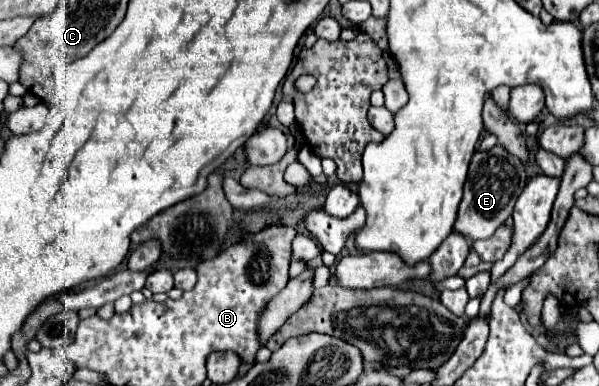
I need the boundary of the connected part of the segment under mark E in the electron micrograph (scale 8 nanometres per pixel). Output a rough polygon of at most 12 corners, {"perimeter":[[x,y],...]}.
{"perimeter":[[503,146],[475,152],[455,230],[489,238],[527,184]]}

